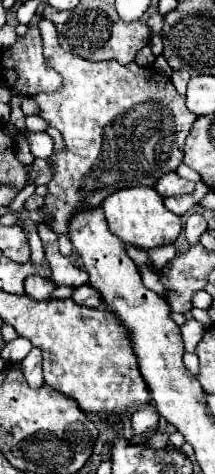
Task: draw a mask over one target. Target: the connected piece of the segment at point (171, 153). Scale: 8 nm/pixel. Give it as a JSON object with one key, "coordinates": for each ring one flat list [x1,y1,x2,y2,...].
{"coordinates":[[47,19,39,21,39,31,43,37,45,61,63,77,63,85,61,91,41,93,33,99,41,109,39,117,55,127,65,143,63,151,53,151,53,155,49,157,53,179,47,185,47,195,41,211,51,215,49,221,45,221,47,227,51,227,59,235,67,235,69,219,73,219,73,215,97,209,113,191,133,185,155,187,161,175,175,171,181,165,181,149,197,117,185,107,185,97,175,91,171,79,161,75,153,67,141,67,137,63,119,65,117,61,93,63,63,51,59,45,57,29]]}

